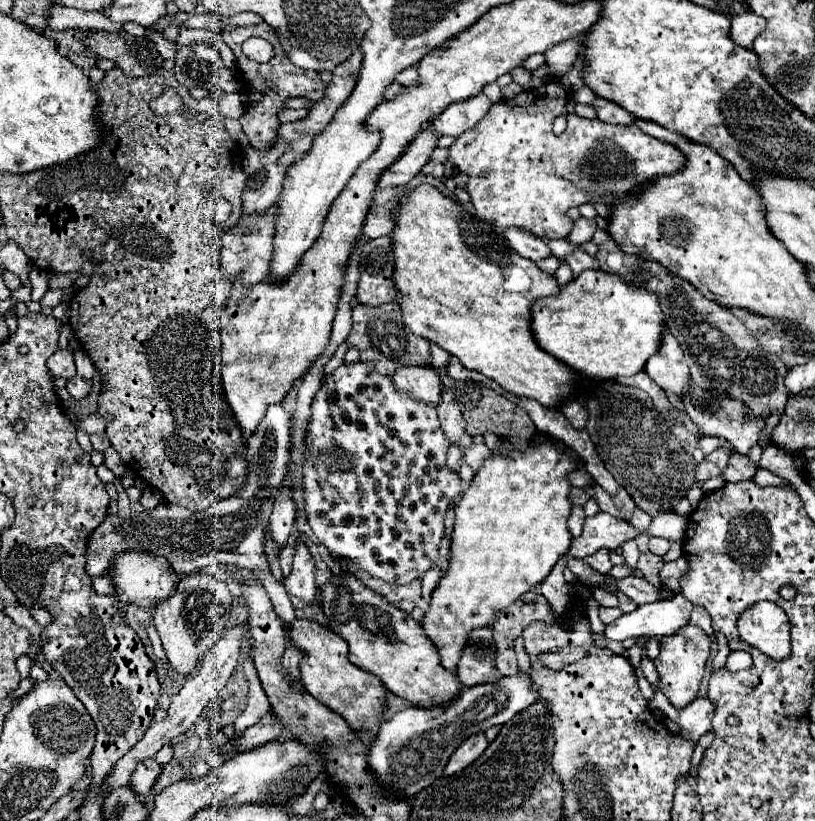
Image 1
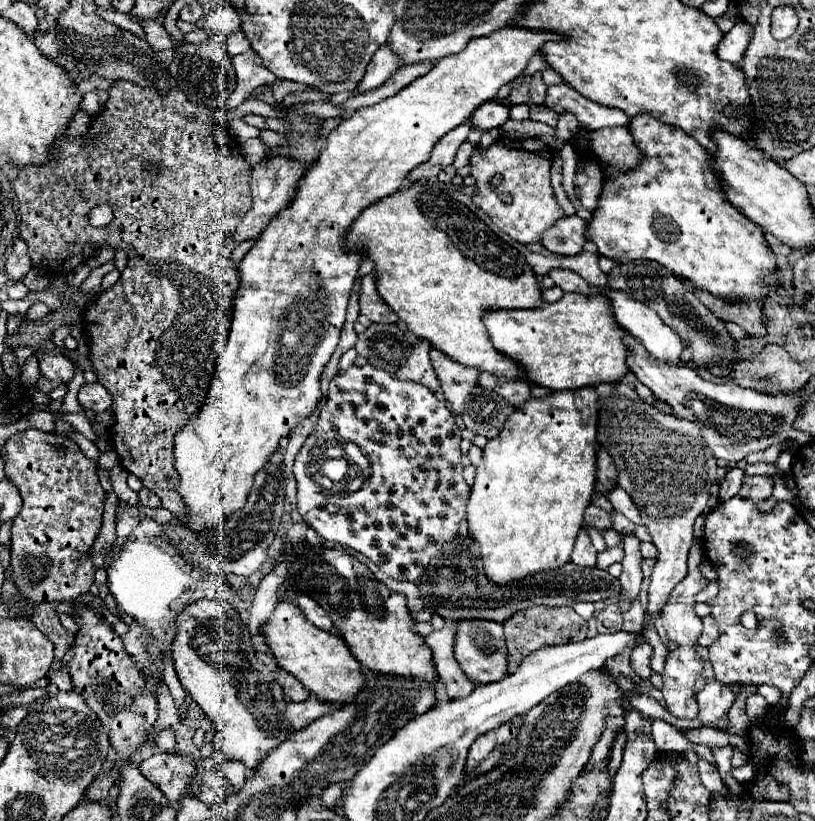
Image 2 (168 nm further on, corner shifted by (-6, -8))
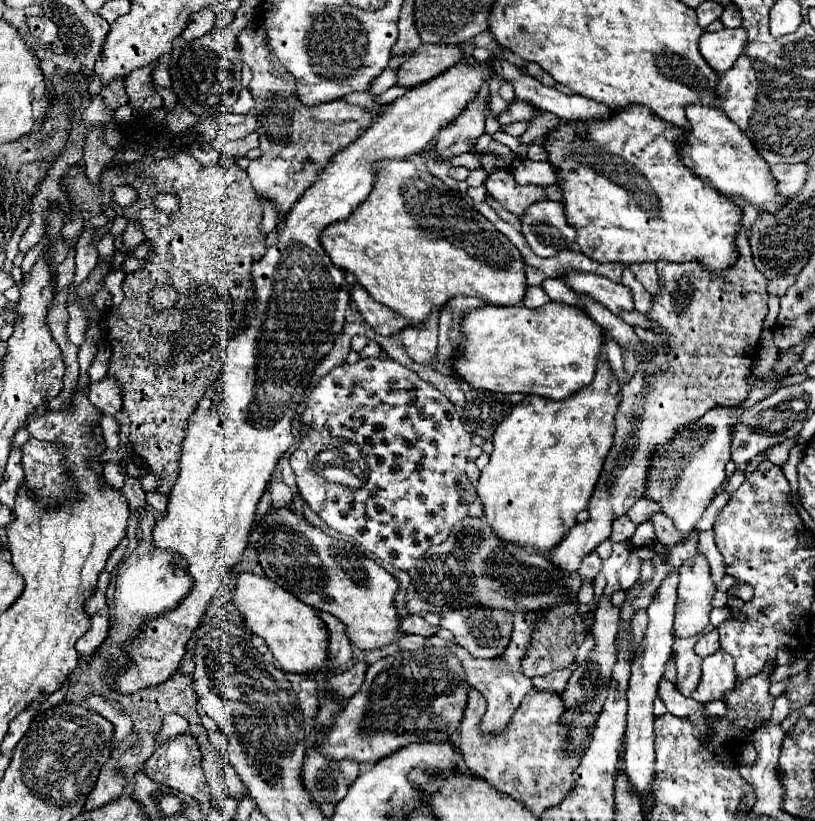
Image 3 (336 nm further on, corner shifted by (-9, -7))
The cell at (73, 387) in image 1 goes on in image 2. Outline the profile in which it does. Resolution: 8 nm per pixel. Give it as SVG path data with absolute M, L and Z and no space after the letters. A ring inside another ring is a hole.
M99 381L85 383L79 389L77 399L79 399L83 409L91 409L95 413L103 413L103 411L107 411L111 407L111 395Z

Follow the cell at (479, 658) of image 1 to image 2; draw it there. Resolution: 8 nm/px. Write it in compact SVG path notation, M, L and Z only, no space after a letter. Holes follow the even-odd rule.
M483 619L459 621L455 639L455 659L473 685L501 681L507 675L507 647L503 637L503 625Z

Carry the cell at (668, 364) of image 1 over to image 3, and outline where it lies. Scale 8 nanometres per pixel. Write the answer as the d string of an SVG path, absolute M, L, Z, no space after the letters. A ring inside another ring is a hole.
M564 270L562 278L570 290L574 290L576 294L590 296L592 300L606 306L612 314L634 310L632 292L624 284L610 282L608 278L598 276L598 274L588 274L588 272L580 274L576 270Z

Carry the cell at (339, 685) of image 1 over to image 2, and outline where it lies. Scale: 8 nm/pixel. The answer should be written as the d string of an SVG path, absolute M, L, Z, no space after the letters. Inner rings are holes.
M279 601L273 615L263 625L263 635L277 665L301 679L303 687L319 701L339 705L353 703L353 695L357 695L357 691L365 687L367 677L361 671L359 661L349 653L347 643L341 637L329 631L321 631L313 623L309 623L297 605Z

